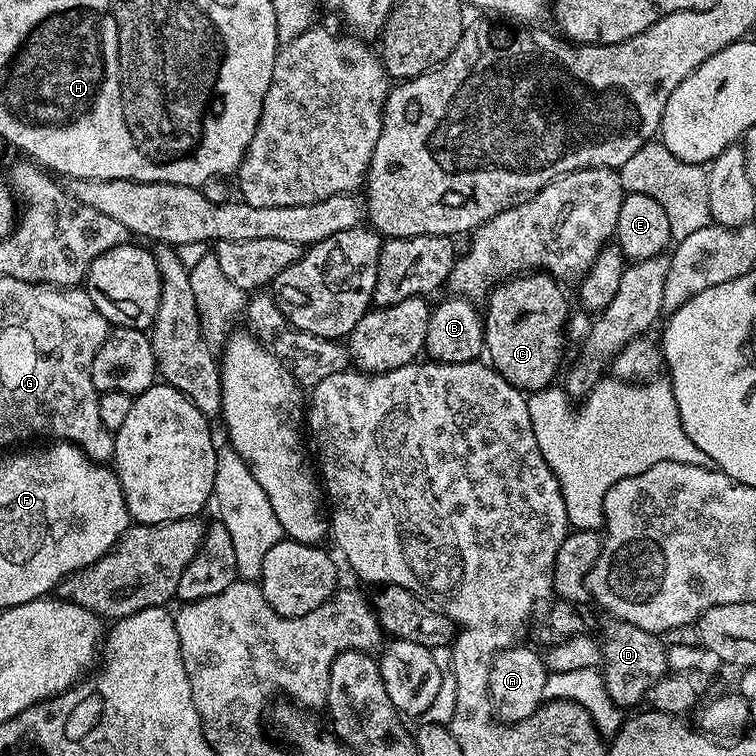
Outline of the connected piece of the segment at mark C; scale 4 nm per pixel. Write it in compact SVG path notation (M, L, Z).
M537 270L509 276L486 297L484 352L496 373L525 394L549 387L564 356L564 327L569 327L570 311L559 286L557 277Z

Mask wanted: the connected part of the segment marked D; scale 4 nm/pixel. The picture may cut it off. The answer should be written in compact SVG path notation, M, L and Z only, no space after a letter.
M625 620L607 621L602 639L602 675L610 698L621 710L645 703L648 692L668 672L668 650L659 635L647 632Z

